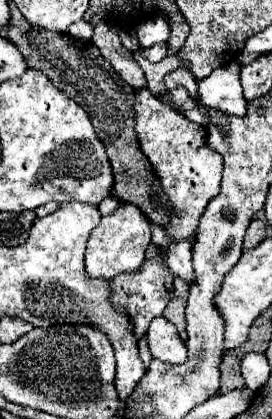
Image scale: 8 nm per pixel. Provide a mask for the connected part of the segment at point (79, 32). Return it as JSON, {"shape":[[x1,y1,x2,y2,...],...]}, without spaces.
{"shape":[[79,20,77,24,73,24,71,26,71,36,73,38,79,38,79,40,89,40,91,38,91,34,93,34,93,28,85,22,85,20]]}

